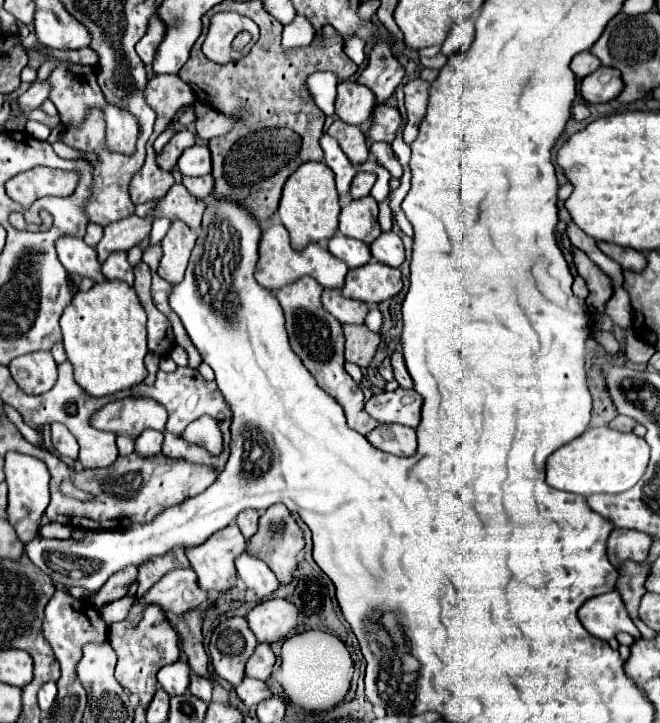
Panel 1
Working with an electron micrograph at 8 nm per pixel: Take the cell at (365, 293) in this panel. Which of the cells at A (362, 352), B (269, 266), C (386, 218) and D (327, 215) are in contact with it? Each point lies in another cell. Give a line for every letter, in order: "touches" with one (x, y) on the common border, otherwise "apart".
A: apart
B: touches (344, 279)
C: apart
D: apart

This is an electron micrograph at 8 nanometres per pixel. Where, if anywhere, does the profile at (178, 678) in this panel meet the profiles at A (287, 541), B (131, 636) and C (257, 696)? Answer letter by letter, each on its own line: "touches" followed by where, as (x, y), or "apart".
A: apart
B: touches (160, 669)
C: apart

